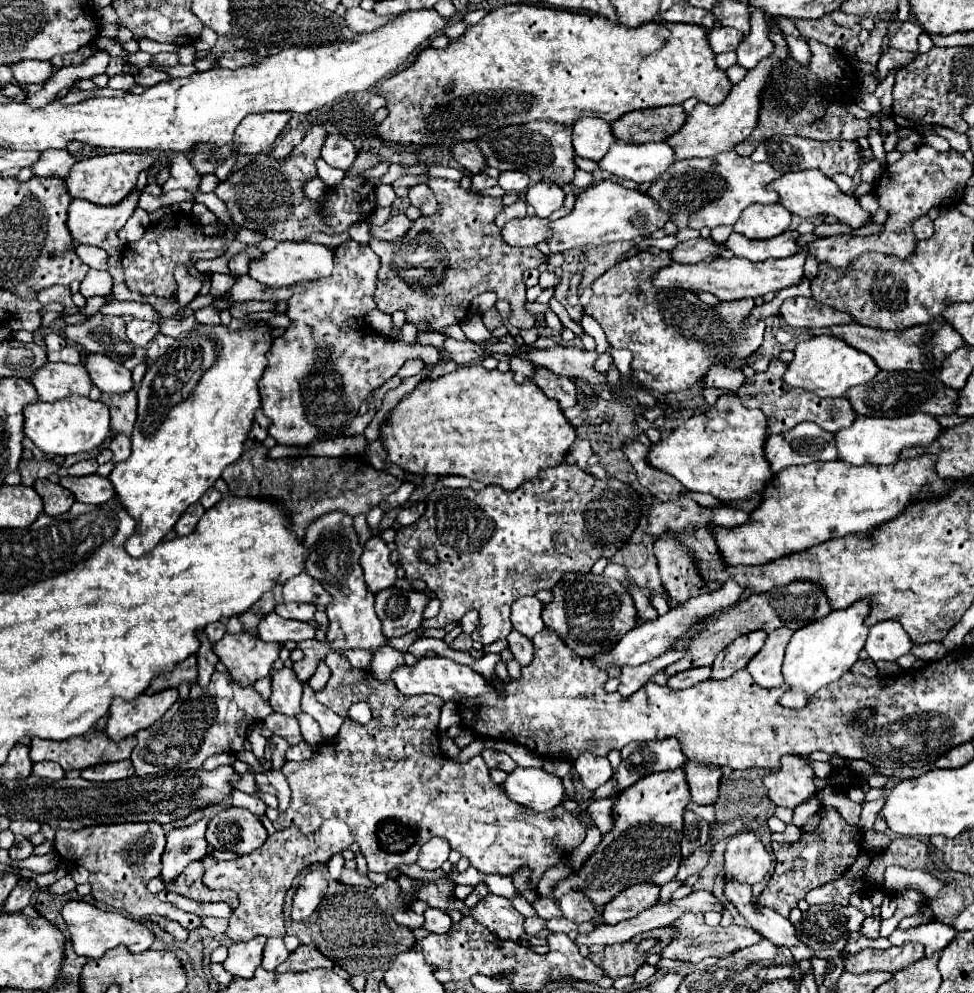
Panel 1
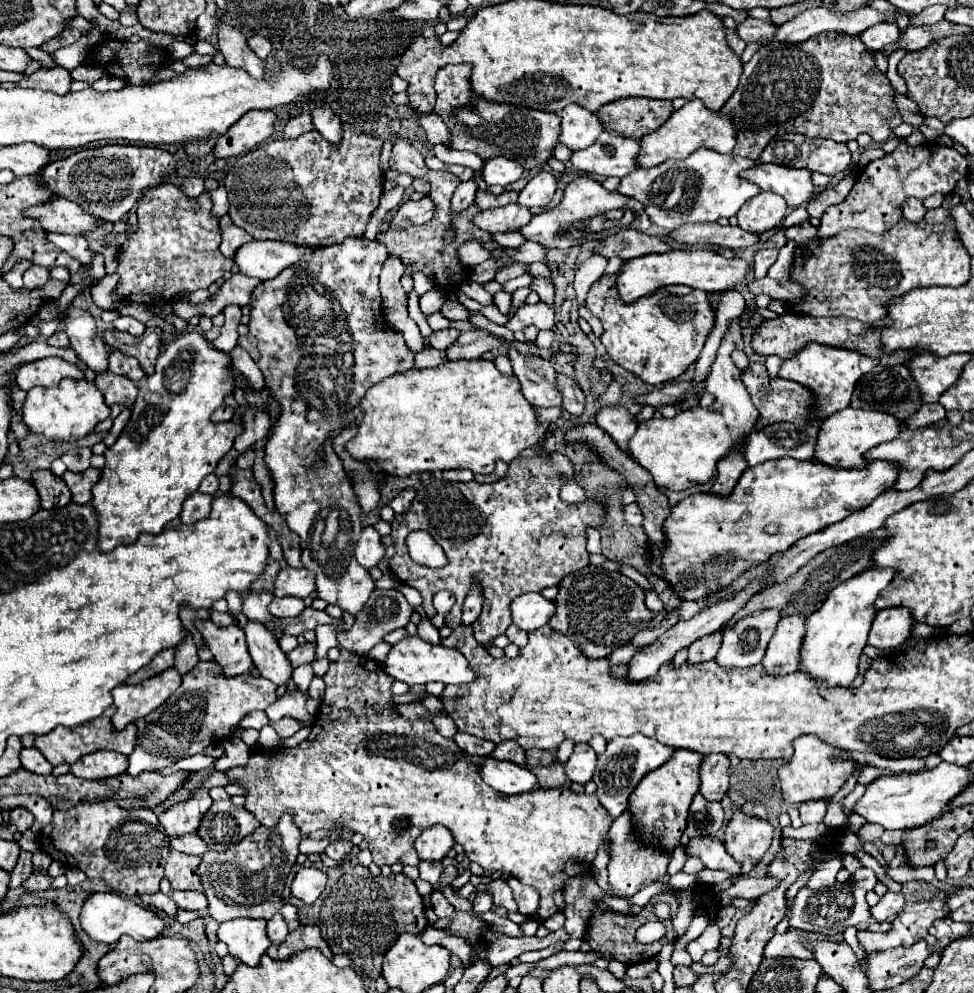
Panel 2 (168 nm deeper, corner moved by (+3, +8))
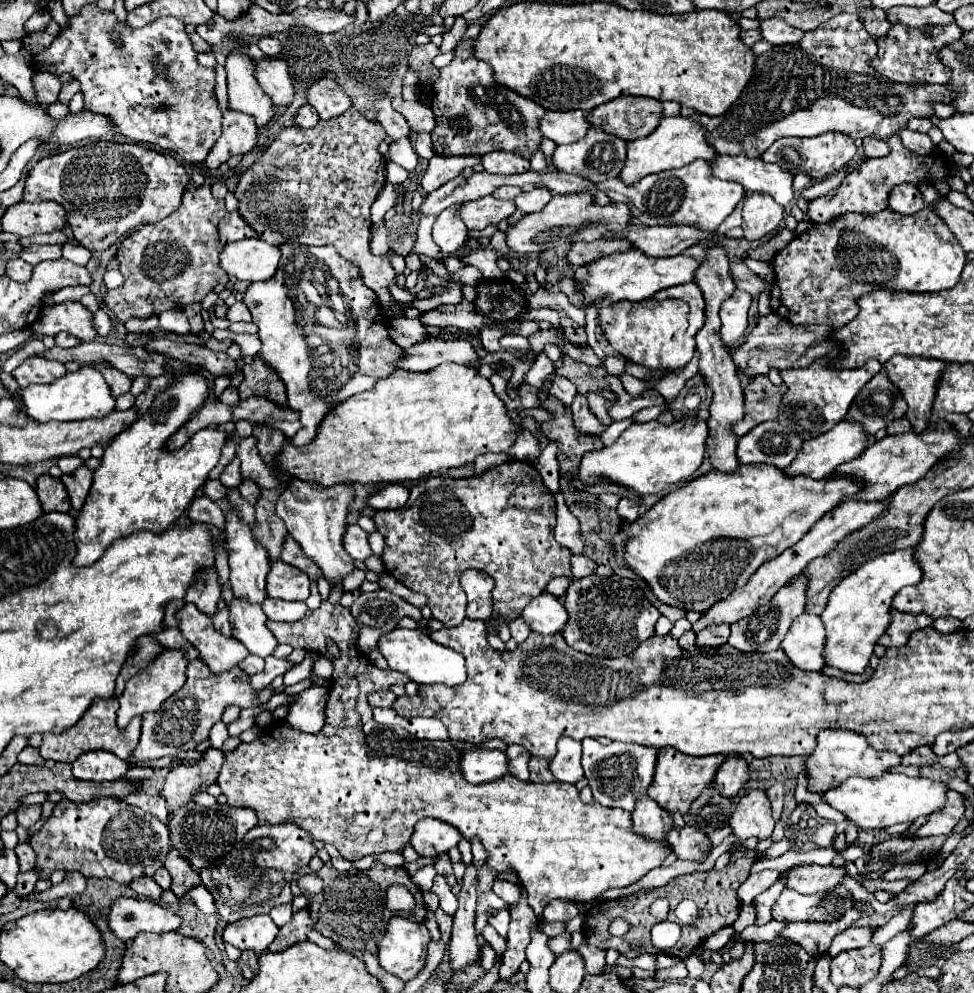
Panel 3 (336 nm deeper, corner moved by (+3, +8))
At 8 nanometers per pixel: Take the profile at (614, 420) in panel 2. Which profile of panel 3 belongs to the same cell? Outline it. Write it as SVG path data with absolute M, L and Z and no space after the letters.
M588 393L586 397L588 397L588 401L590 401L590 411L598 417L598 421L600 421L602 425L606 425L606 427L612 425L612 419L610 419L608 411L610 411L610 407L614 405L614 401L610 401L610 399L602 397L602 395L596 395L596 393Z

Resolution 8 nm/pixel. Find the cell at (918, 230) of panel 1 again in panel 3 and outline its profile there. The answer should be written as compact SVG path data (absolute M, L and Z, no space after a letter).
M904 183L894 187L894 191L890 191L890 209L894 209L900 215L914 215L916 211L920 211L924 207L924 199L918 187Z

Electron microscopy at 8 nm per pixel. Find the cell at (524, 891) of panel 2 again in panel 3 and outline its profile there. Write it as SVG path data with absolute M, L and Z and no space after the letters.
M496 879L492 891L494 891L500 899L504 899L508 905L518 903L518 899L520 899L520 895L522 895L522 893L520 893L520 887L516 887L514 883L510 883L510 881L506 881L506 879Z

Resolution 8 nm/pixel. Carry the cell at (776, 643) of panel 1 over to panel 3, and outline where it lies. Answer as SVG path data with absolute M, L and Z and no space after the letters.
M800 615L792 621L790 631L782 641L782 651L796 669L820 671L822 663L822 643L824 627L818 615Z

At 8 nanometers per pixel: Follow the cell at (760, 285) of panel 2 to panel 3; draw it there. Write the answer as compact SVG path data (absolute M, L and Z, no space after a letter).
M734 261L734 263L730 265L730 269L732 269L732 279L734 279L736 287L738 287L740 291L746 291L750 297L758 297L758 295L764 293L764 291L768 293L768 289L772 287L770 281L766 281L766 279L762 279L760 275L752 273L752 271L746 267L744 261Z

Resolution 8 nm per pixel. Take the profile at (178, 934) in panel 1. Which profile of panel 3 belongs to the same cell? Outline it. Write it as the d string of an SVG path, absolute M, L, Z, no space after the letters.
M136 879L130 887L144 899L150 899L156 903L162 901L162 887L154 879Z

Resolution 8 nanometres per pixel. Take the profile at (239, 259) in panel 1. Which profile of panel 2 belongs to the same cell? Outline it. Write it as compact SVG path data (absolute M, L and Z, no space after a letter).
M224 215L220 219L220 233L222 233L222 243L220 243L220 251L226 257L234 257L236 249L248 241L252 241L252 235L242 231L240 227L236 227L230 219L230 215Z

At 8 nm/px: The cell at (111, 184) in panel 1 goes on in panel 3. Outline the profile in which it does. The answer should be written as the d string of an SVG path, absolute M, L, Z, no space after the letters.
M94 141L40 159L30 171L24 201L56 201L68 211L74 237L90 251L104 251L144 223L156 223L178 209L188 185L188 173L168 153L134 143Z

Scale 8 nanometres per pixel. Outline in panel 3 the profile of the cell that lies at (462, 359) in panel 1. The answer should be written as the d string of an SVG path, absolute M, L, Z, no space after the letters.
M402 317L398 319L398 323L388 323L388 327L390 327L390 339L394 339L394 343L398 343L402 349L410 349L430 337L426 327L418 319Z

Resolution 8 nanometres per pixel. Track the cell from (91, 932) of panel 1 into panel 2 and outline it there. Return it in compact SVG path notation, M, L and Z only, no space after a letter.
M94 893L86 899L82 907L82 927L96 943L114 945L122 935L130 935L136 941L150 941L164 931L166 923L156 915L154 909L138 905L118 893Z

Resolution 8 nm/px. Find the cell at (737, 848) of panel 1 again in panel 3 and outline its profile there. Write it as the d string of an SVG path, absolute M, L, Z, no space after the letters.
M752 789L742 795L730 817L730 827L740 841L746 841L750 837L756 837L760 841L768 839L772 835L774 821L766 793L760 789Z

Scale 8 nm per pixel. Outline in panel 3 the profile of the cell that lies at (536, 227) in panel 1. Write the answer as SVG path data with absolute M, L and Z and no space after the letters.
M486 195L482 199L474 199L464 203L460 215L468 229L482 231L488 225L498 225L500 221L508 219L516 211L514 201L500 201L492 195Z

